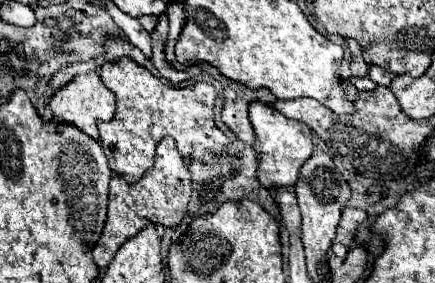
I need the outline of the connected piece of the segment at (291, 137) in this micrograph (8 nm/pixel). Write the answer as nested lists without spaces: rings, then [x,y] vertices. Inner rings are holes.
[[[251,102],[249,104],[249,120],[253,124],[257,142],[259,142],[259,168],[257,168],[257,180],[271,188],[275,184],[283,186],[295,186],[299,178],[299,168],[305,164],[305,160],[313,152],[313,142],[311,142],[311,130],[307,124],[291,120],[277,112],[271,104],[263,102]]]

